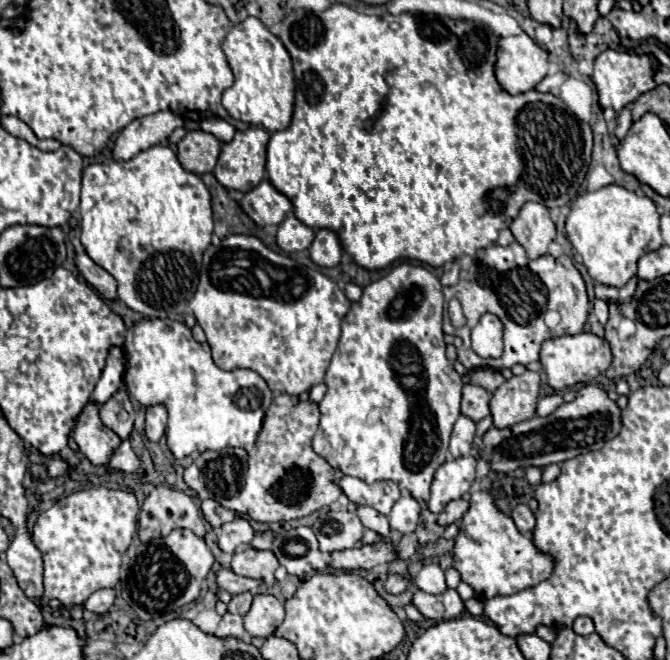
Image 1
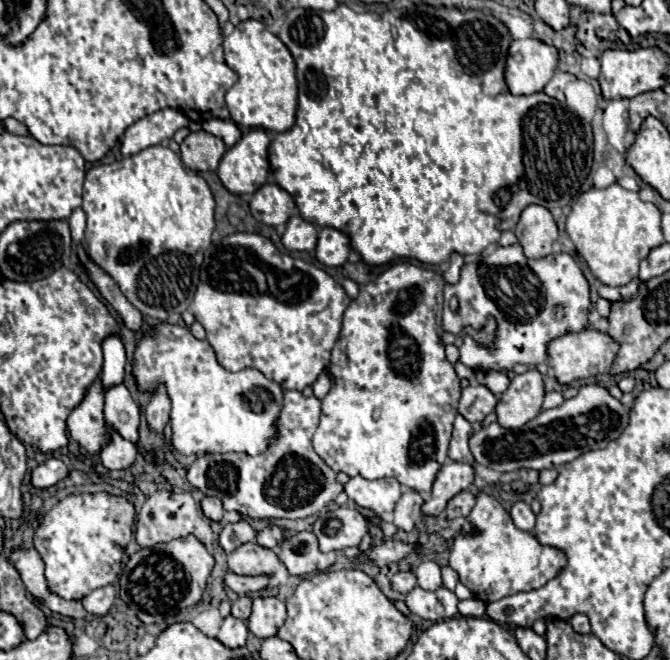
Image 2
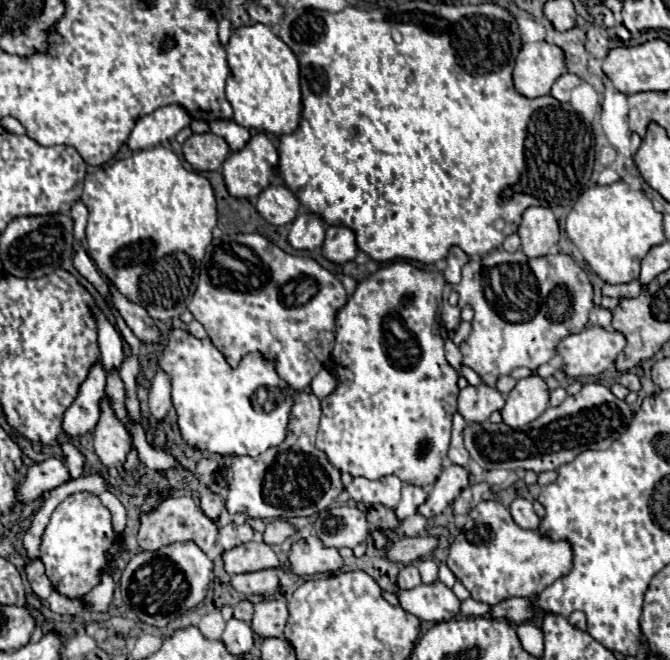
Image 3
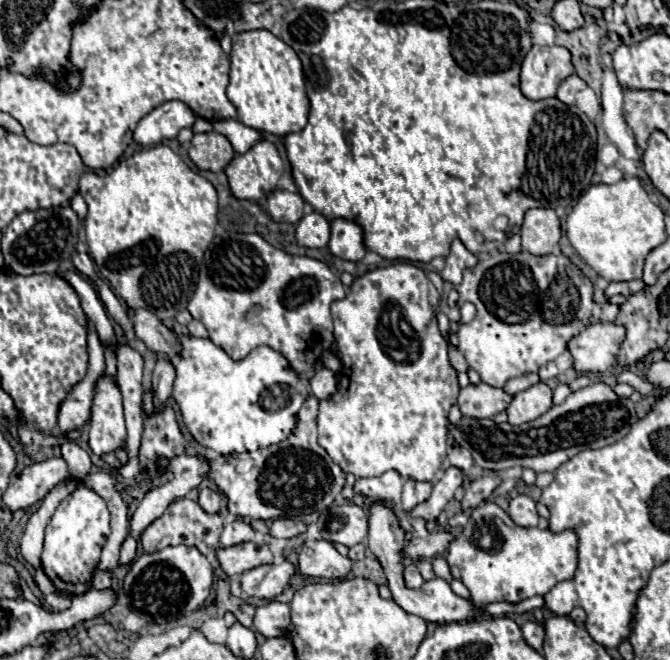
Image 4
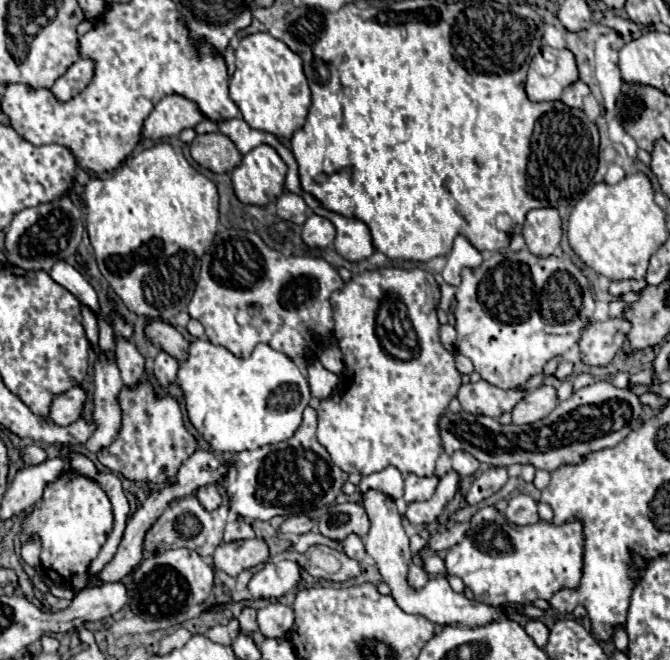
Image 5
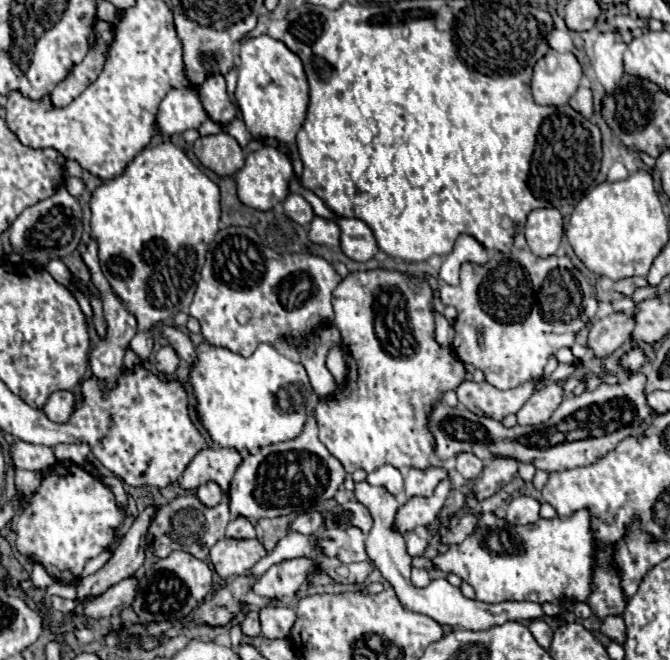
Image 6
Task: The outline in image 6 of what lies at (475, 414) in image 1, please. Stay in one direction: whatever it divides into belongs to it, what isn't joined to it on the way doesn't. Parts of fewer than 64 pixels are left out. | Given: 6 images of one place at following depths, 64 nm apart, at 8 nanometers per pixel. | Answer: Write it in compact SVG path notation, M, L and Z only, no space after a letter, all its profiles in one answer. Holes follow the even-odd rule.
M542 378L530 380L520 384L514 390L498 390L488 382L468 382L464 380L458 388L458 402L478 416L488 416L497 421L502 421L508 414L516 414L526 400L532 396L536 384Z

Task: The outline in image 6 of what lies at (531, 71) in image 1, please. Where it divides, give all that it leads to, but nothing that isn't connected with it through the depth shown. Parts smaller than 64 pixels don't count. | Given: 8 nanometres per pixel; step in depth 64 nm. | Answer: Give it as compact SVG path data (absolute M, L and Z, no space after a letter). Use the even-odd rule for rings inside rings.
M548 52L544 60L536 62L532 78L532 94L536 104L542 106L566 106L576 94L584 72L574 54Z

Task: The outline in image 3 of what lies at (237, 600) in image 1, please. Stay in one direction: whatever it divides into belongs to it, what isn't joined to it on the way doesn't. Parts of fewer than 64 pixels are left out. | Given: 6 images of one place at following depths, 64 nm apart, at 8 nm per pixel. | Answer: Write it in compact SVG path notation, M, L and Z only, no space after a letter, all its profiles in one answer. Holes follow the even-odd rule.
M248 600L238 602L236 608L234 608L234 618L236 618L236 620L242 620L242 622L246 622L246 624L250 624L252 614L254 614L254 606L252 606Z

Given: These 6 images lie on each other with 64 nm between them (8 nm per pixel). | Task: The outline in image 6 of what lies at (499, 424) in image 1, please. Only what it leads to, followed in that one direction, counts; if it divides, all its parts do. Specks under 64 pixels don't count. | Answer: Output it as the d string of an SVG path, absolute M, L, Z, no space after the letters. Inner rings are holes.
M556 382L538 386L536 392L530 396L530 400L524 404L524 408L520 408L520 412L516 414L518 424L520 426L542 424L544 420L548 420L552 416L552 412L558 408L562 398L564 398L564 390Z

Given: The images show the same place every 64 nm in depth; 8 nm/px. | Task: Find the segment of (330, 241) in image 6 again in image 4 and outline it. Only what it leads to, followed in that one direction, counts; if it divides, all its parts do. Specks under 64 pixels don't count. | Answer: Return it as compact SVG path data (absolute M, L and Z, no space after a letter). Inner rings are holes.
M320 212L306 214L296 228L296 240L306 248L324 248L330 240L330 222Z

